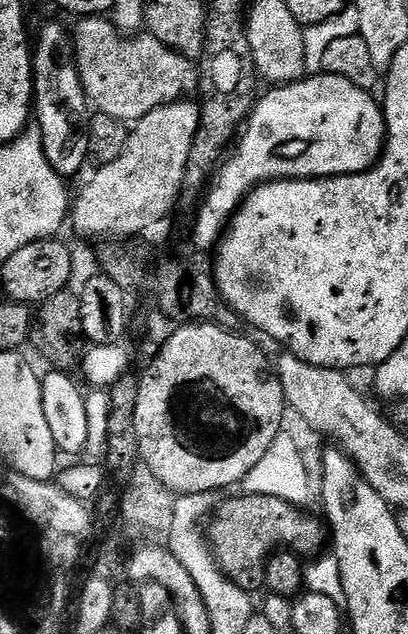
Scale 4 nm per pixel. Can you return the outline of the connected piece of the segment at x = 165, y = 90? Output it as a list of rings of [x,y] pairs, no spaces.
[[[85,16],[80,19],[77,27],[72,27],[73,54],[77,58],[77,71],[85,89],[85,97],[101,109],[100,113],[114,122],[122,124],[137,123],[141,117],[147,116],[152,110],[163,108],[167,104],[178,101],[182,97],[185,85],[189,82],[190,59],[179,52],[167,48],[155,36],[146,32],[137,32],[126,36],[105,16]]]

